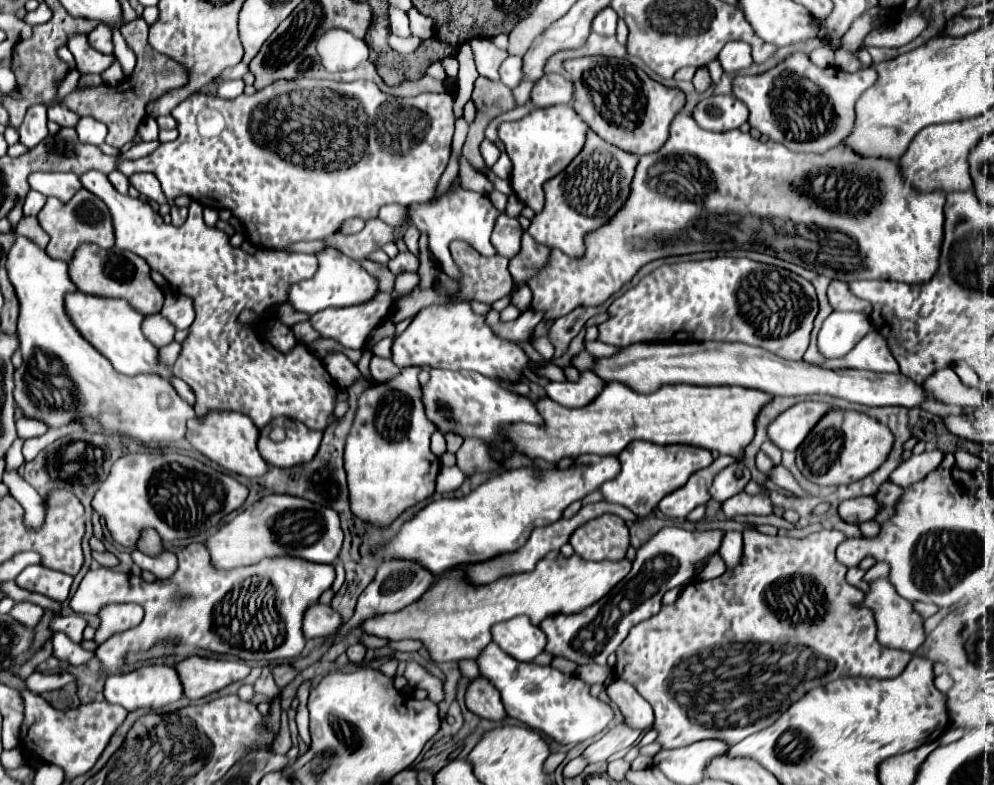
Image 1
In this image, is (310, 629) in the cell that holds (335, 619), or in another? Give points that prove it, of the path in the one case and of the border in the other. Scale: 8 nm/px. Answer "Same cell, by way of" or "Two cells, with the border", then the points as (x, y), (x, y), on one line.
Same cell, by way of (322, 623)

